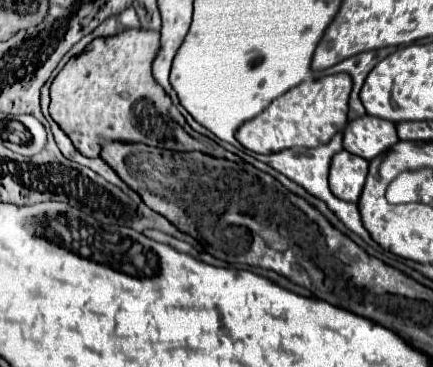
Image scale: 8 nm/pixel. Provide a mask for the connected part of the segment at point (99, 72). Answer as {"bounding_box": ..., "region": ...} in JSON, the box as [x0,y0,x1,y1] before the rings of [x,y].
{"bounding_box":[51,30,237,160],"region":[[[125,30],[115,38],[95,38],[83,54],[71,58],[67,66],[57,74],[51,84],[51,118],[71,136],[75,148],[89,156],[99,158],[105,142],[137,142],[147,146],[159,146],[173,152],[207,152],[217,158],[235,160],[237,156],[221,148],[215,140],[195,132],[183,118],[183,114],[173,106],[169,94],[153,78],[153,60],[161,50],[159,32],[151,30]]]}

